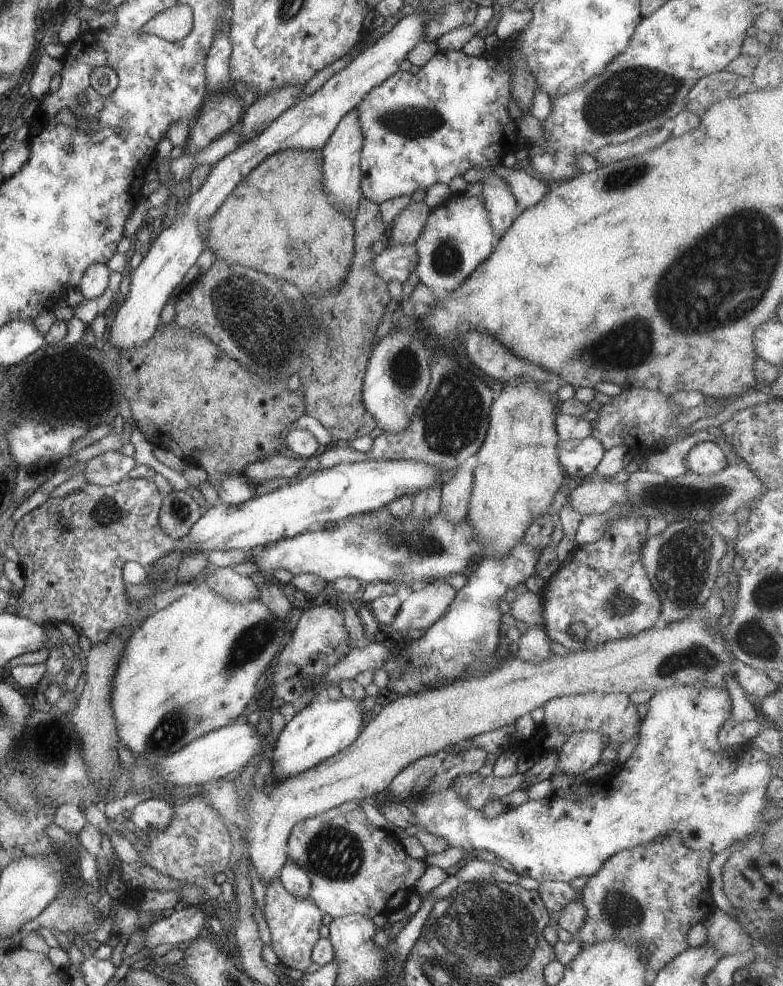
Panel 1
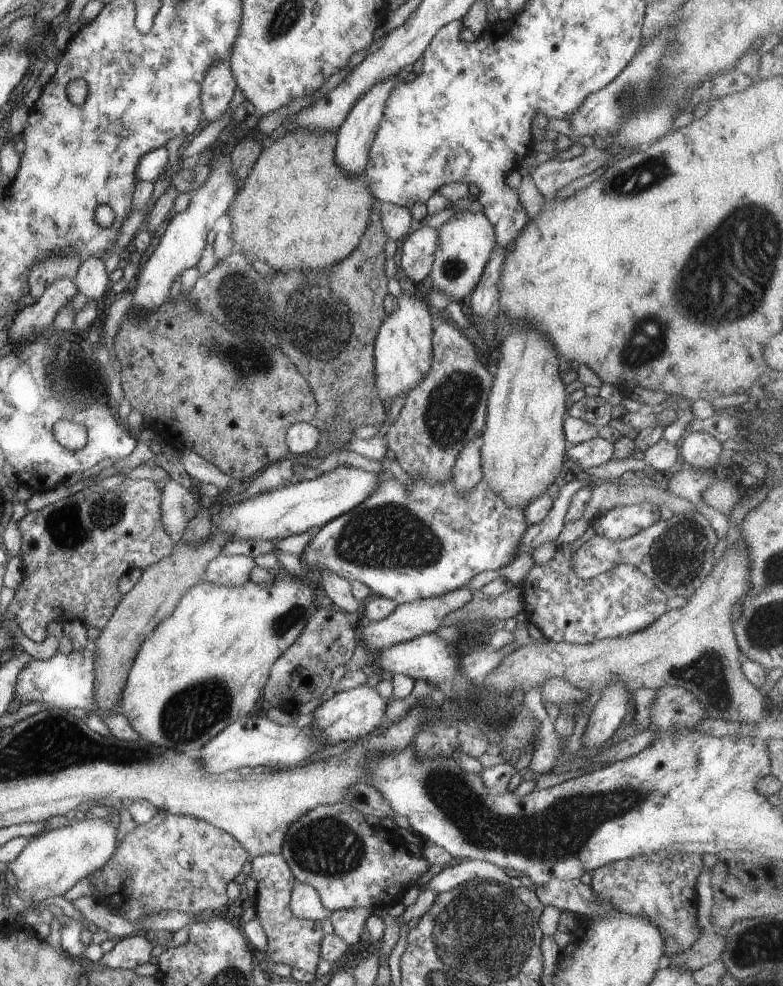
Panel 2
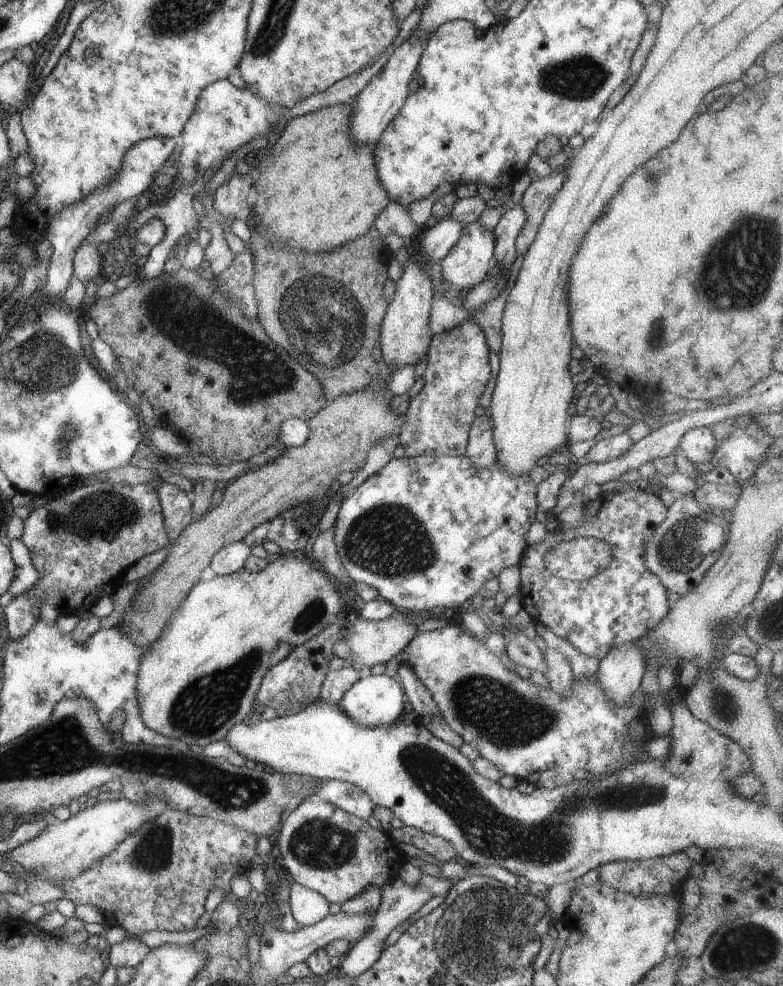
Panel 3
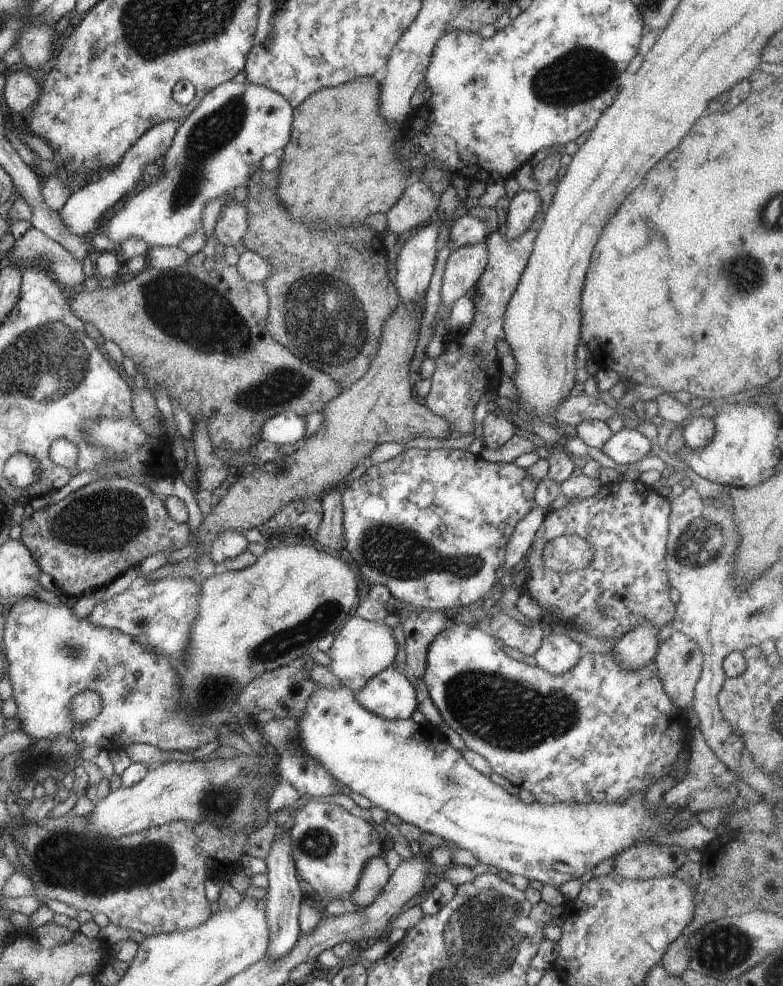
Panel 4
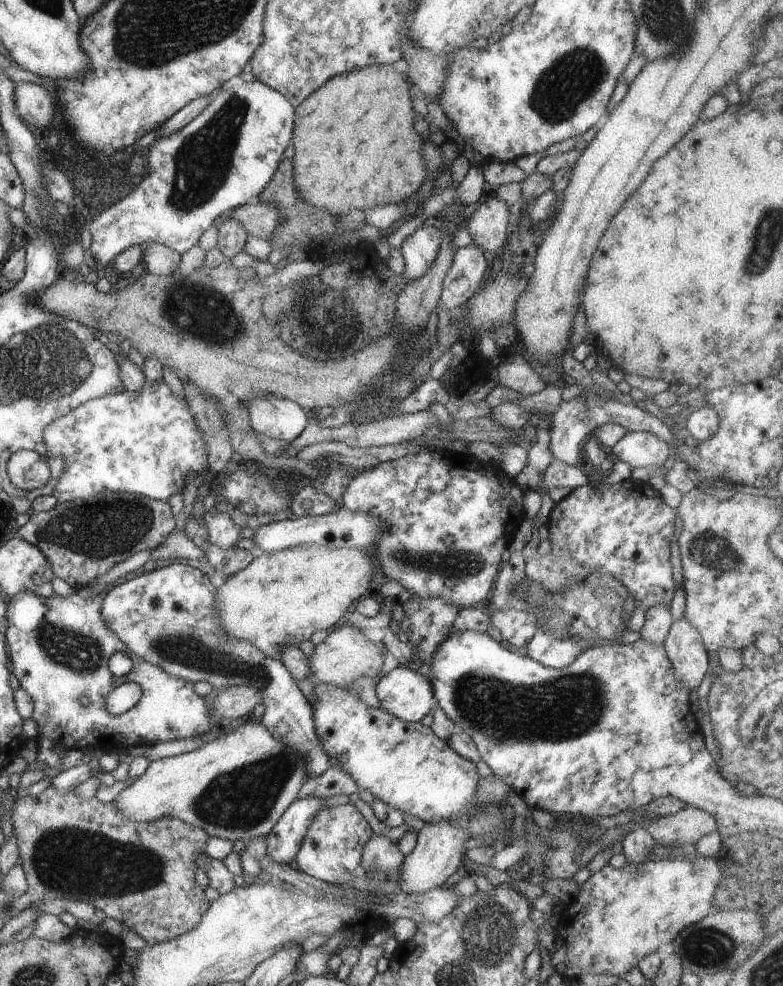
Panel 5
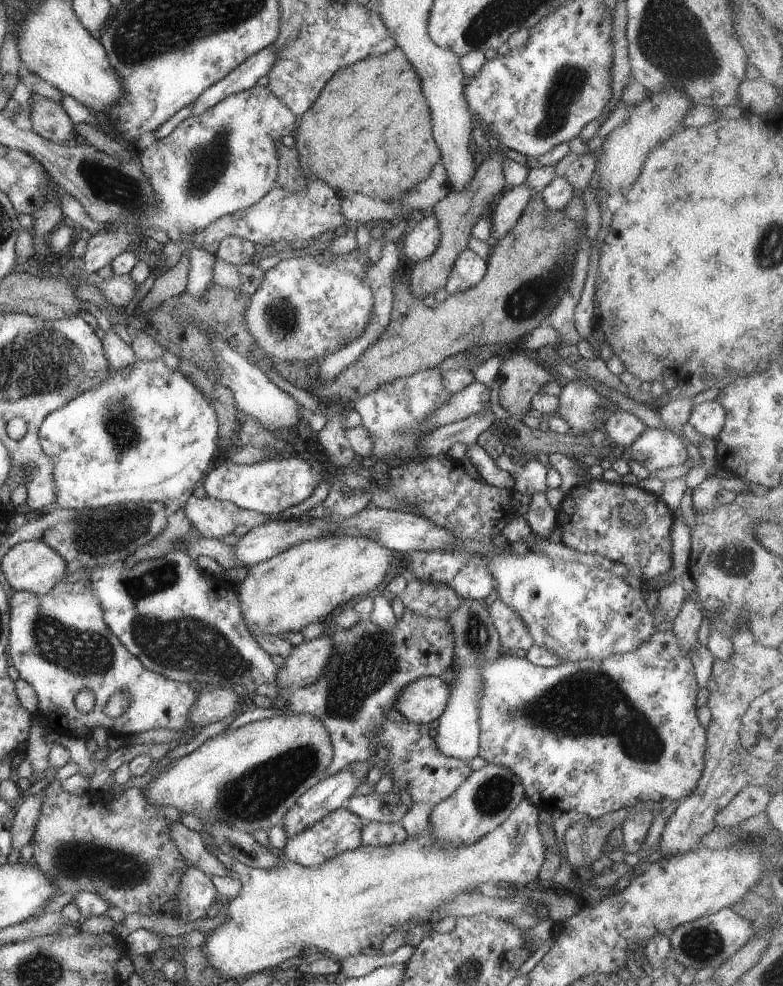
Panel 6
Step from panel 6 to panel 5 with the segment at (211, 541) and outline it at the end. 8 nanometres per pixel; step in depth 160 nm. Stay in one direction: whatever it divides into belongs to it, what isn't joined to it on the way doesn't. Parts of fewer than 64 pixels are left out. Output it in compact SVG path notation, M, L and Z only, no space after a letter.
M205 543L204 550L208 562L224 576L232 576L244 570L256 558L256 555L236 546L223 548L216 544Z

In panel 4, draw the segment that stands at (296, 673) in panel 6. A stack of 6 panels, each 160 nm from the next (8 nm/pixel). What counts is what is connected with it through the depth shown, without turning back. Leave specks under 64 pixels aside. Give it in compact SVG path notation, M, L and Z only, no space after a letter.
M356 614L340 627L341 629L334 634L333 646L328 652L331 657L331 665L328 668L343 682L344 686L356 692L367 680L370 680L370 677L394 665L394 658L398 652L394 629L386 624L364 620Z

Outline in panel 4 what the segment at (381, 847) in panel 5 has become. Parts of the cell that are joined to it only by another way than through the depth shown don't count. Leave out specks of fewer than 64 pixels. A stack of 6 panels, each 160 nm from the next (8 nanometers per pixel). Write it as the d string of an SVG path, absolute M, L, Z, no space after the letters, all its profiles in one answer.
M384 856L370 859L362 871L357 888L353 892L353 904L356 906L368 906L376 900L383 891L384 886L391 877Z

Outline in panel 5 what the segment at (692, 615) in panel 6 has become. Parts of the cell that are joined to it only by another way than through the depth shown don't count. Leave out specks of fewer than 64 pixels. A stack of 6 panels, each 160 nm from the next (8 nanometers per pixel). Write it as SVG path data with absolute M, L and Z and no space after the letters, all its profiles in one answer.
M686 616L672 624L663 646L680 683L688 684L690 691L698 689L708 674L710 660L700 632Z

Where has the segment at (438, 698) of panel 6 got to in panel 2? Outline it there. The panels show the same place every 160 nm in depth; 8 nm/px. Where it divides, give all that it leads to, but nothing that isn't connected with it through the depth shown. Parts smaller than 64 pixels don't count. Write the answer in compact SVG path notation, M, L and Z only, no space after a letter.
M364 684L348 691L337 692L331 694L324 704L320 704L314 712L312 712L313 726L320 726L326 734L326 742L330 746L339 742L350 740L358 740L360 737L367 736L370 732L380 728L386 721L386 711L388 707L388 699L382 698L376 688Z

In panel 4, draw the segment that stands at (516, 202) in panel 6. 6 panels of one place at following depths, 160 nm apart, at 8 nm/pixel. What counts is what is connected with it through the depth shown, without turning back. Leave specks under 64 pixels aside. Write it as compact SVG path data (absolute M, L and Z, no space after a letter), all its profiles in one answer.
M461 211L454 218L452 226L450 226L448 238L450 247L455 251L461 246L485 242L490 234L488 226L479 218L472 217Z

